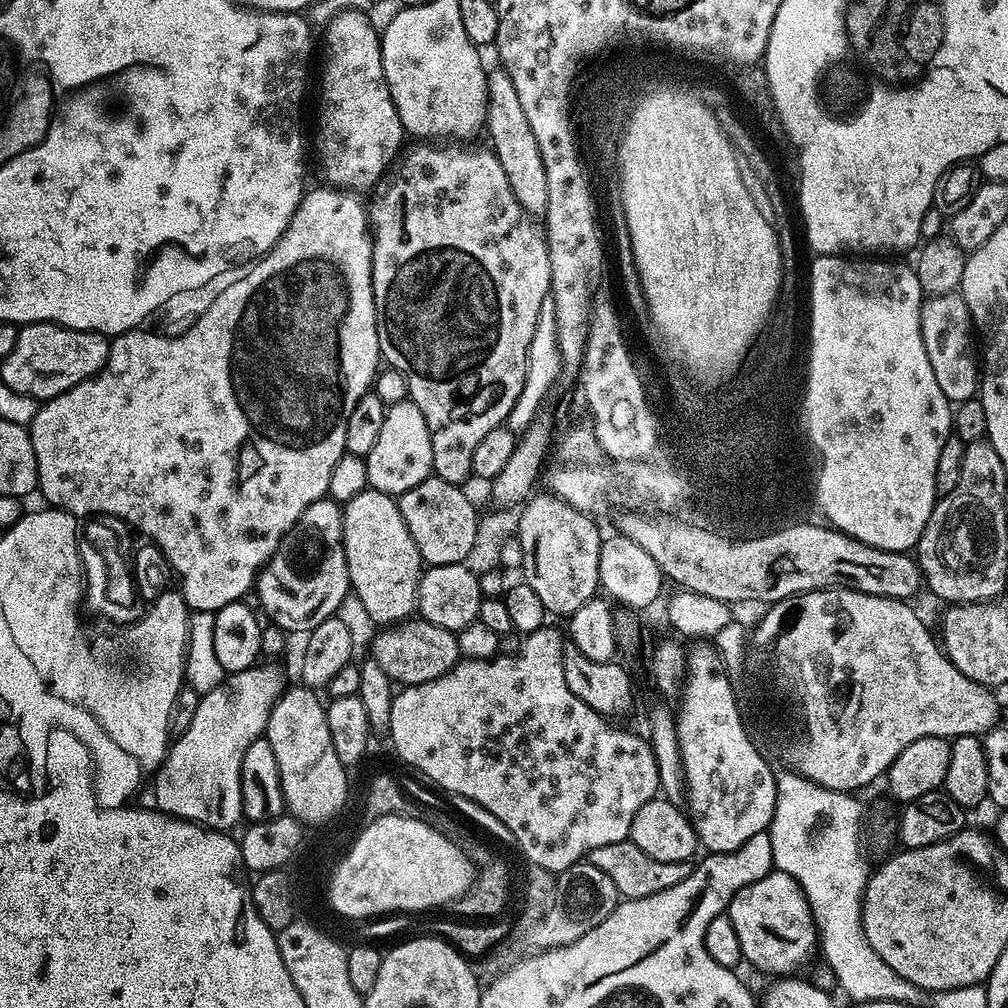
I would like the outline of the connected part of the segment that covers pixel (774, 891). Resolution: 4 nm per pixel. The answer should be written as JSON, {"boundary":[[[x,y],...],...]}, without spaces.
{"boundary":[[[774,870],[766,874],[766,878],[758,878],[758,882],[738,890],[736,897],[728,903],[726,915],[734,922],[743,959],[766,972],[791,973],[791,968],[796,967],[812,947],[817,947],[818,933],[812,907],[799,882],[785,872]]]}

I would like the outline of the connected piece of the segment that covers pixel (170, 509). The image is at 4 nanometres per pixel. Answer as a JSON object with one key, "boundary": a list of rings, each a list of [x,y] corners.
{"boundary":[[[323,186],[324,188],[312,188],[309,192],[305,191],[300,197],[300,204],[296,207],[296,213],[288,220],[286,230],[276,240],[276,247],[265,252],[262,259],[247,271],[231,281],[228,288],[221,291],[220,296],[214,298],[212,312],[207,312],[204,320],[196,324],[198,330],[192,328],[188,331],[188,336],[184,339],[159,340],[156,336],[136,337],[128,331],[124,331],[121,336],[115,337],[114,343],[108,349],[108,361],[100,369],[97,375],[91,376],[84,383],[74,386],[68,392],[58,394],[52,400],[43,401],[38,410],[34,423],[31,425],[32,445],[34,454],[38,462],[38,484],[44,488],[44,496],[49,505],[54,508],[63,508],[65,512],[71,512],[78,518],[84,516],[96,516],[99,512],[109,512],[112,516],[117,516],[120,520],[125,520],[128,524],[133,524],[136,528],[141,528],[145,532],[147,539],[159,546],[164,552],[171,571],[176,576],[180,575],[181,584],[178,585],[187,607],[192,610],[215,610],[226,606],[229,602],[240,602],[245,599],[244,592],[251,593],[260,575],[261,568],[267,564],[268,560],[276,553],[276,545],[282,542],[282,538],[298,522],[302,512],[305,512],[315,500],[325,495],[330,486],[330,470],[332,464],[338,462],[342,450],[346,449],[346,422],[350,418],[350,408],[358,406],[358,398],[362,398],[373,387],[377,377],[378,369],[382,364],[380,347],[378,346],[378,330],[376,329],[376,307],[374,306],[374,294],[372,293],[372,241],[370,235],[370,217],[365,205],[360,205],[360,200],[355,191],[345,190],[340,186]]]}

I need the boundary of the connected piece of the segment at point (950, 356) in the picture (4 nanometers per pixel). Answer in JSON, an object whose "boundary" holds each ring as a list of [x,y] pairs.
{"boundary":[[[959,291],[942,293],[923,301],[920,309],[920,333],[926,346],[926,358],[930,358],[930,370],[942,386],[942,394],[950,402],[970,400],[977,395],[978,385],[982,379],[978,371],[978,356],[972,353],[974,344],[974,325],[972,315],[968,313],[966,302]]]}

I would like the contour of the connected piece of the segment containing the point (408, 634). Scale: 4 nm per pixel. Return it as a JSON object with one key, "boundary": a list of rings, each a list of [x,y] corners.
{"boundary":[[[421,618],[405,621],[401,626],[377,633],[370,645],[370,651],[371,657],[382,666],[391,681],[404,686],[433,681],[449,672],[462,658],[457,633]]]}

